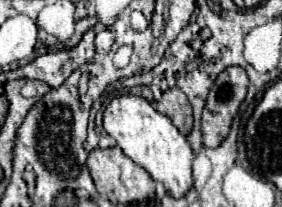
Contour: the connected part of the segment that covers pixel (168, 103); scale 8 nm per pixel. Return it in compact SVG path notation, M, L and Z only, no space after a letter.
M170 88L162 94L162 100L154 104L154 108L168 116L172 120L172 124L184 134L188 136L192 130L192 108L188 104L188 98L184 96L184 92L180 88Z

